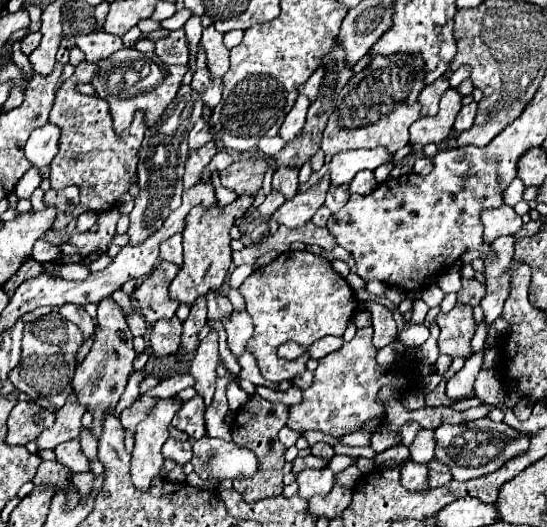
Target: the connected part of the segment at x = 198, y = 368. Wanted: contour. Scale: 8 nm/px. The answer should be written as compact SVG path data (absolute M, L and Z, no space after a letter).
M211 331L201 345L197 347L193 359L189 361L187 375L195 379L195 389L197 393L205 399L205 405L211 405L213 393L215 393L215 379L217 379L217 361L219 361L219 351L217 351L217 331Z

